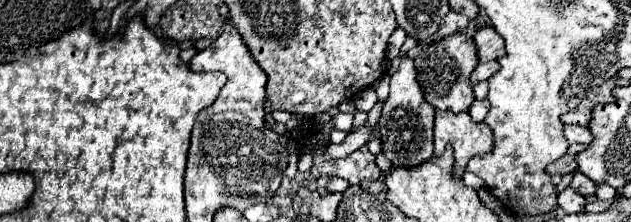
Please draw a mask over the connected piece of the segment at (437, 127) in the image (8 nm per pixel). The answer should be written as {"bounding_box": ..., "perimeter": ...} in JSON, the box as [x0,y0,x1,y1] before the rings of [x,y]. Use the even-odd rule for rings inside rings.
{"bounding_box":[434,109,494,177],"perimeter":[[[436,109],[434,115],[434,155],[442,155],[446,145],[454,147],[454,175],[462,177],[472,155],[492,151],[494,135],[484,123],[474,123],[468,111],[452,113],[450,109]]]}

